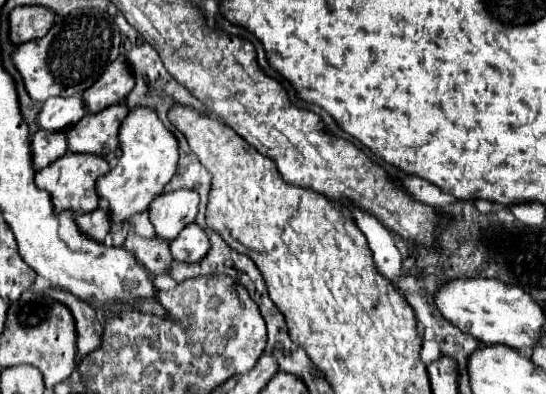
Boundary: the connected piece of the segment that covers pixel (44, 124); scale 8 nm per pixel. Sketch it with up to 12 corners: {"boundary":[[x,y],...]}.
{"boundary":[[50,98],[38,128],[64,132],[86,112],[80,98]]}

